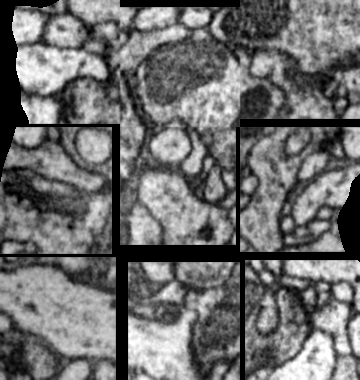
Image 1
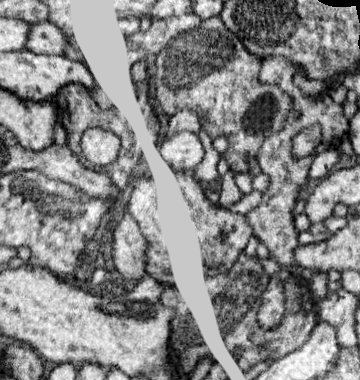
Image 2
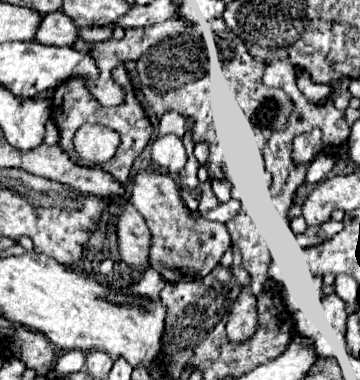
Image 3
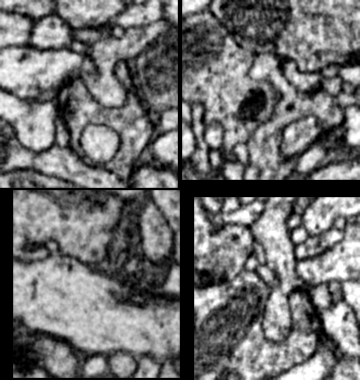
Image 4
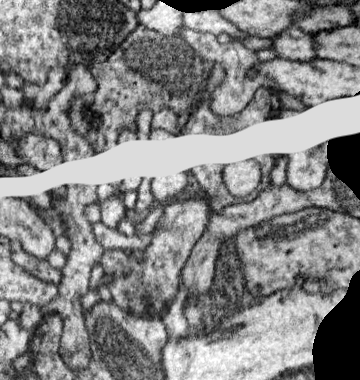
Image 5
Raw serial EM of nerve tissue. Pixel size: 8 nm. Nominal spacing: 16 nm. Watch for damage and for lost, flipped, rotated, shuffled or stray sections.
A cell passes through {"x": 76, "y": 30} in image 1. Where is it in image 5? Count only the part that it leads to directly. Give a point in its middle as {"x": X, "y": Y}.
{"x": 295, "y": 45}

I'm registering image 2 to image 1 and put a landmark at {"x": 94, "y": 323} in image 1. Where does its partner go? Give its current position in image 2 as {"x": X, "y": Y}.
{"x": 80, "y": 326}

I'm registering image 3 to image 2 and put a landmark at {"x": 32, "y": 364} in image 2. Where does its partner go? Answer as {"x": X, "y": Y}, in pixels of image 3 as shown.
{"x": 41, "y": 348}

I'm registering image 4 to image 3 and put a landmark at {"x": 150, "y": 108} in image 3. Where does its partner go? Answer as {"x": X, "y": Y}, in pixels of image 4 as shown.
{"x": 148, "y": 107}

